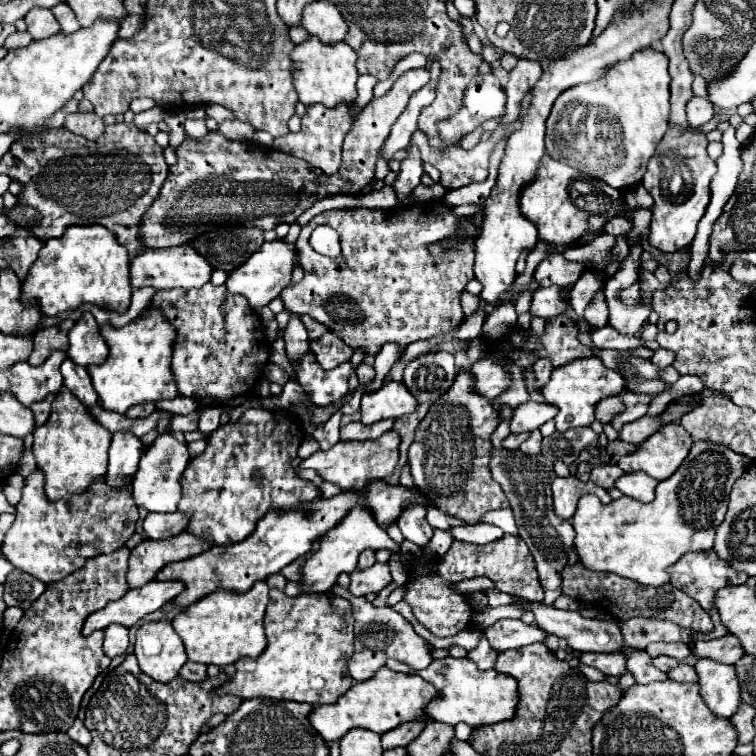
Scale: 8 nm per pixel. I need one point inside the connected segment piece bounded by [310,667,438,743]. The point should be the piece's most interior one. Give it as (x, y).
(389, 699)

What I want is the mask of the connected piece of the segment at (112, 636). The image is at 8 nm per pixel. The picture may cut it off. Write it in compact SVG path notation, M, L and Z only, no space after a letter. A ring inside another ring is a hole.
M110 625L106 627L106 639L104 639L104 653L114 659L118 655L124 655L128 649L128 627L124 625Z

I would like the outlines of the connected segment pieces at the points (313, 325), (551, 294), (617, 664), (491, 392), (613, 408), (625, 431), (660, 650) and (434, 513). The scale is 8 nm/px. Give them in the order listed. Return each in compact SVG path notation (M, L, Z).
M302 315L302 323L304 323L306 329L308 329L308 339L310 339L310 341L318 341L318 337L322 337L322 335L328 331L324 325L320 325L318 321L314 321L314 319L308 317L308 315Z
M558 285L546 287L546 289L538 289L534 293L534 301L530 307L532 315L538 317L554 317L554 315L564 315L570 309L570 299L562 293L564 289Z
M622 651L615 653L585 652L580 655L580 662L600 669L606 675L622 675L626 671L626 655Z
M476 361L470 369L472 373L472 385L470 389L486 399L496 399L502 389L506 389L510 385L510 379L508 379L508 373L506 369L502 369L498 365L498 361Z
M618 395L618 397L606 397L602 403L596 405L596 419L602 425L610 423L620 413L622 413L622 395Z
M642 417L642 419L636 419L632 423L626 423L626 427L622 427L620 439L626 443L640 445L644 439L654 435L658 429L660 429L660 417Z
M678 641L678 643L654 643L654 645L648 645L648 647L646 647L646 653L648 653L650 657L670 655L670 657L682 661L682 659L686 659L692 651L690 651L690 647L688 647L686 643L680 643L680 641Z
M434 507L428 509L426 519L430 521L430 525L434 529L452 529L452 527L464 527L466 525L462 519L458 521L454 515L448 515L448 513L444 513L440 509L434 509Z

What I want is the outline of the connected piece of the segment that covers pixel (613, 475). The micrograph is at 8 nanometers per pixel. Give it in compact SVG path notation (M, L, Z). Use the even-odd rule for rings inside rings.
M596 465L590 473L590 481L604 489L610 489L610 487L614 487L616 479L622 475L624 475L624 471L618 465Z

